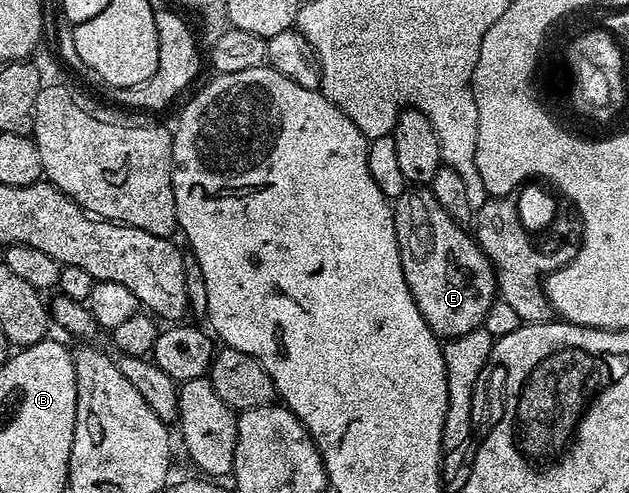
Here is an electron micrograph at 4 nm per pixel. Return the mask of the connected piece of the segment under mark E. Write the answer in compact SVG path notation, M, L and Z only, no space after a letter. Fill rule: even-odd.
M412 186L404 191L394 202L392 213L394 230L398 234L398 250L402 258L402 274L406 274L408 293L414 298L430 330L441 338L451 338L481 327L492 308L492 299L495 301L498 293L492 264L476 243L473 233L465 225L452 220L450 214L438 204L438 198L434 198L431 191L424 186Z

